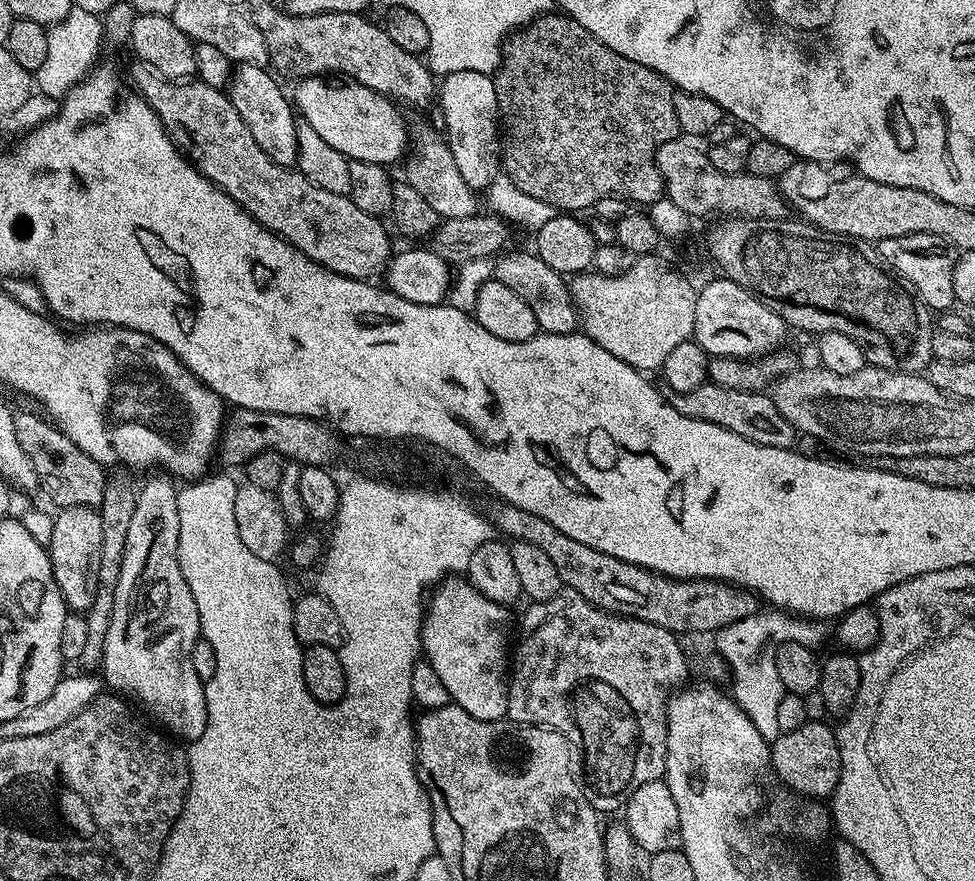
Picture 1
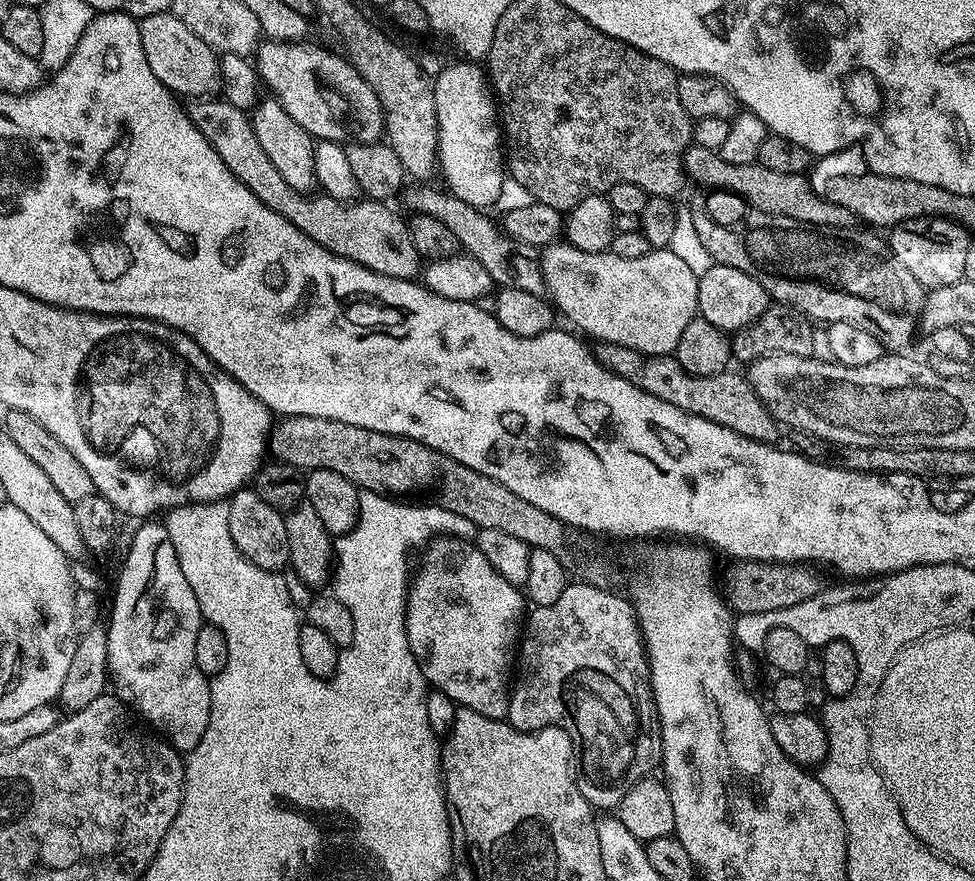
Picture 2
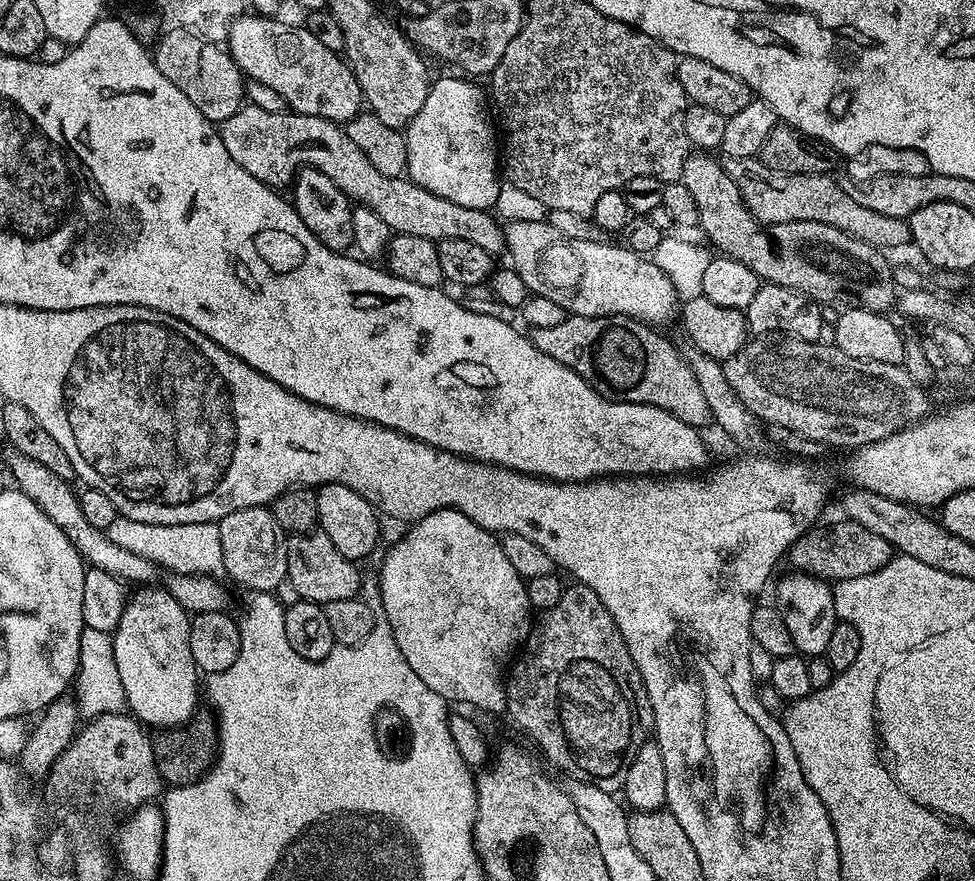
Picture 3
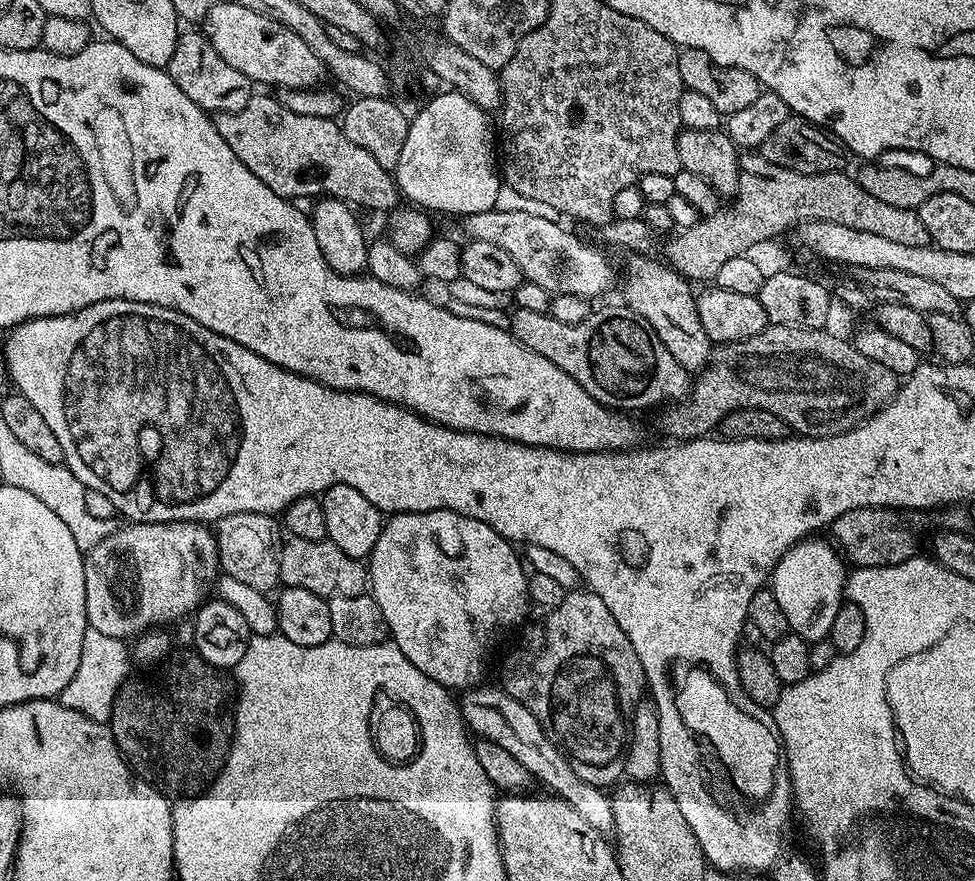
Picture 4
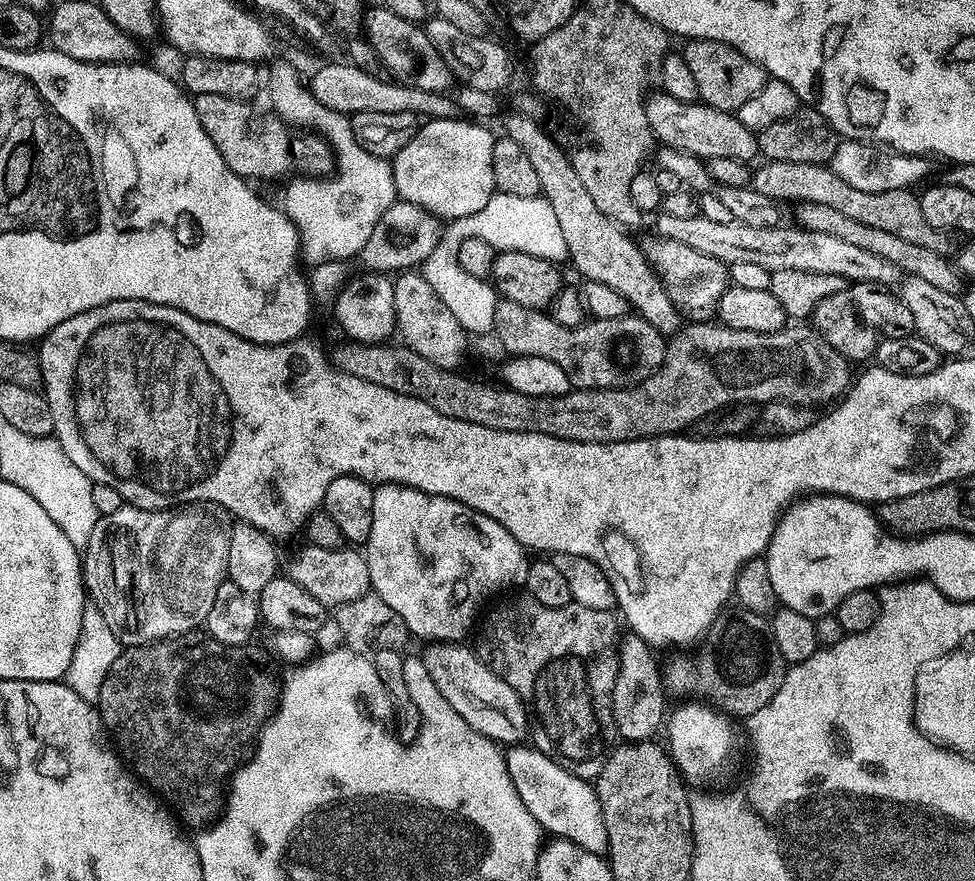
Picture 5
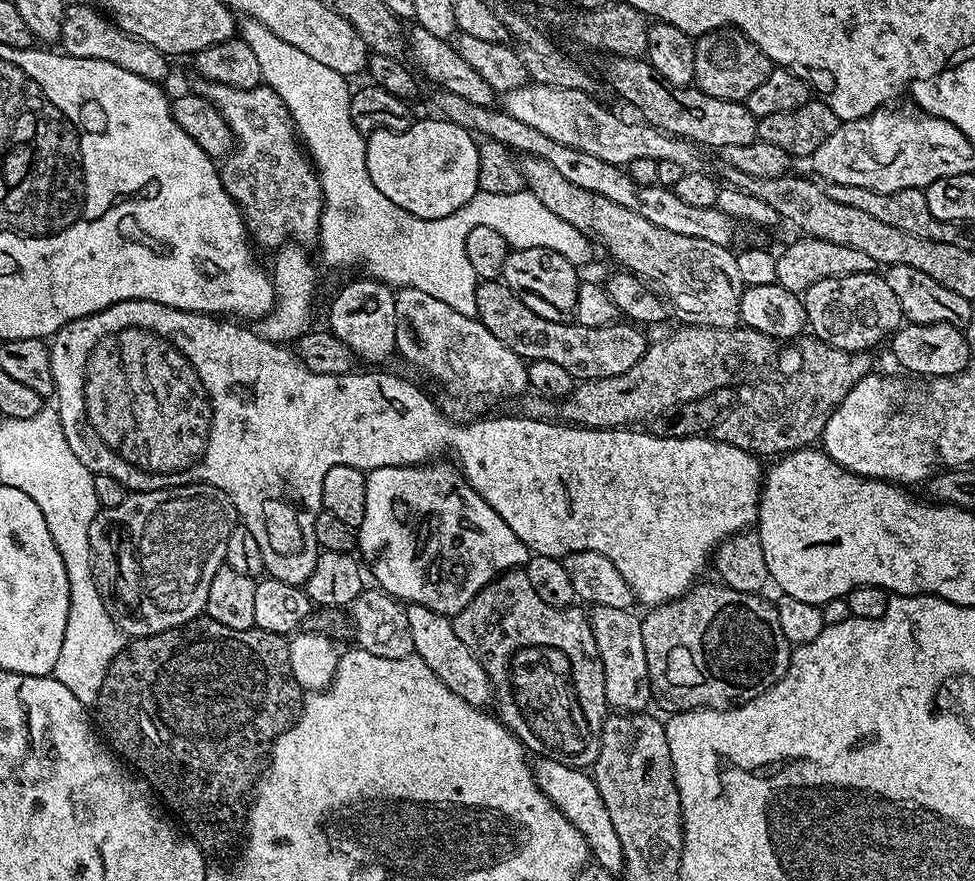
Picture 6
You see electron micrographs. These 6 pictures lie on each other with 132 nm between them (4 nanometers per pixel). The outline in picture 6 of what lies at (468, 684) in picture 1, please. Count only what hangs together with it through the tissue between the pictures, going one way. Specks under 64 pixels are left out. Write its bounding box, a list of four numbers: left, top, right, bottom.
[358,462,530,618]

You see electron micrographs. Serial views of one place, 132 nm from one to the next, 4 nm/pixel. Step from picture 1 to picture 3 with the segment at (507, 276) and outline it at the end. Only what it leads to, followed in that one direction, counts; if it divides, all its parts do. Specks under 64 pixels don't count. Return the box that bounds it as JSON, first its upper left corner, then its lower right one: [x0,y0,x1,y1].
[218,103,505,254]

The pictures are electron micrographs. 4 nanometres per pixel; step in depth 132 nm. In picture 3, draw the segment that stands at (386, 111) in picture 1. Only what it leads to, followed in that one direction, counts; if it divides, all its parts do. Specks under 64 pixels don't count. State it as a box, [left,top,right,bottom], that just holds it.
[226,14,365,126]

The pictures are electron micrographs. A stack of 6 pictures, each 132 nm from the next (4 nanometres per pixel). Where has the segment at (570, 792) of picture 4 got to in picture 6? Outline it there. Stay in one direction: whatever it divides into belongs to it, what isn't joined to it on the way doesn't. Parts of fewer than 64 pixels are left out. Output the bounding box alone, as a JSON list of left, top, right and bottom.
[406,604,494,709]

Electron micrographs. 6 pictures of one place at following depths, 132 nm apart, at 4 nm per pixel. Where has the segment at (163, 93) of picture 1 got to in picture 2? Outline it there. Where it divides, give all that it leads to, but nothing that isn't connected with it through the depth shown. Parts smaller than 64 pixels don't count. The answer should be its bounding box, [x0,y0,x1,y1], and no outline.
[190,98,422,280]

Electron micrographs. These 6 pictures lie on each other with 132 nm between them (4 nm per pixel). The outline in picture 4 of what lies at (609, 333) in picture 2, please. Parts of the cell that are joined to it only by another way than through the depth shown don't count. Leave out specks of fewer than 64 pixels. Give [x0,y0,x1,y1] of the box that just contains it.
[464,209,612,298]

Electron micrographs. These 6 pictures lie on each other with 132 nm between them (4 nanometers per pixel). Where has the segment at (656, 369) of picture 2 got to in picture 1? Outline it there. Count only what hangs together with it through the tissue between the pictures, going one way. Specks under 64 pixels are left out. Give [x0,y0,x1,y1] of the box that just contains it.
[670,382,796,448]

